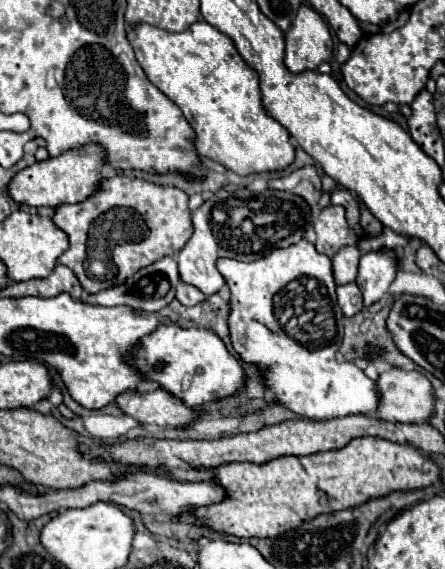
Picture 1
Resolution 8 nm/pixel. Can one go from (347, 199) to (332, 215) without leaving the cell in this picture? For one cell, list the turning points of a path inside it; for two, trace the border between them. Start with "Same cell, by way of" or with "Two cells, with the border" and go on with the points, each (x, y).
Two cells, with the border (331, 204), (341, 205), (343, 208), (345, 208), (348, 223), (350, 224), (350, 227), (357, 233), (357, 236), (360, 238)

